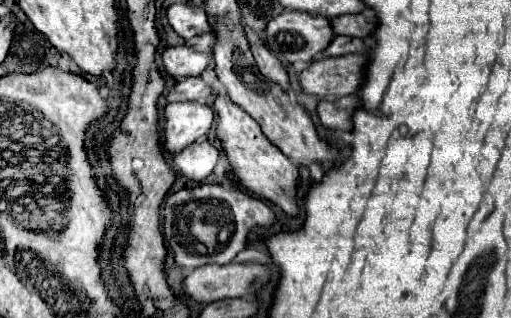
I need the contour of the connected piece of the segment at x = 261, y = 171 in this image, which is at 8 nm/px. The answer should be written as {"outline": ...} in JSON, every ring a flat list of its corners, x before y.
{"outline":[[217,96,213,102,213,110,219,116,217,120,217,138,221,140,221,146,225,150,225,156,237,176,237,180,251,192,271,200,281,210,285,210,289,216,299,214,299,206,295,204,295,186,297,186,297,166,289,162,289,158,271,144,265,134,261,132,261,126,245,112,241,106,229,100,229,96]]}

